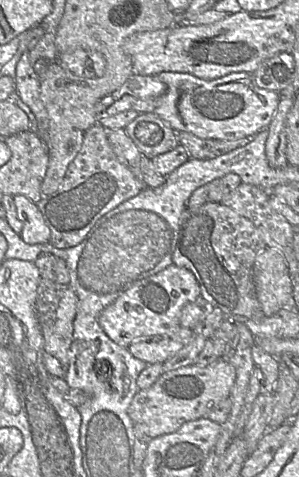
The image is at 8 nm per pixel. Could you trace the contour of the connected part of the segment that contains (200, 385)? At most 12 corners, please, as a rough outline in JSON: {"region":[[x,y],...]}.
{"region":[[226,359],[164,372],[128,415],[151,438],[230,397]]}

